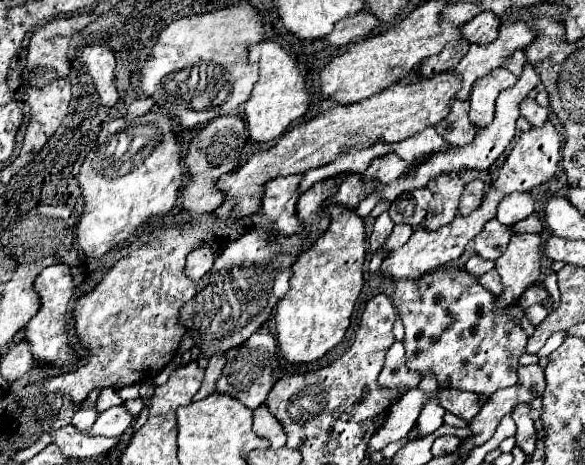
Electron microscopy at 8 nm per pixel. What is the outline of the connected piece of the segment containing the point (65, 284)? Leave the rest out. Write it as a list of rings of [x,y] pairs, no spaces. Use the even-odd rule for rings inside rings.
[[[51,265],[43,269],[35,279],[35,293],[41,299],[39,313],[23,327],[25,341],[31,347],[31,355],[35,361],[45,361],[53,367],[69,367],[75,363],[75,353],[69,347],[67,335],[65,335],[65,315],[67,315],[67,303],[75,293],[73,275],[69,271],[69,265]]]

